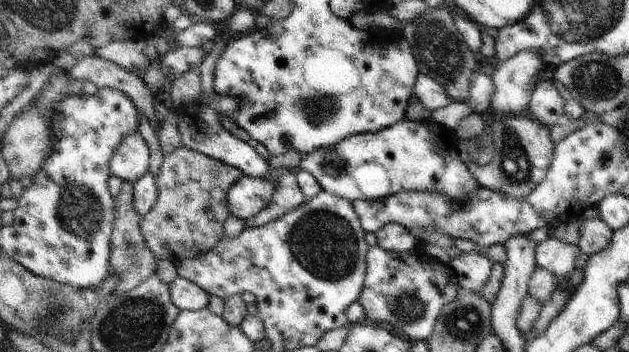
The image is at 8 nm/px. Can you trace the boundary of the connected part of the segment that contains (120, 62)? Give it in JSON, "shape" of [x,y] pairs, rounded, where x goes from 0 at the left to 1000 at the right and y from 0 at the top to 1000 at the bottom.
{"shape":[[[175,119],[164,136],[154,136],[149,145],[149,156],[183,179],[188,190],[192,190],[197,202],[215,213],[216,219],[227,222],[229,210],[237,196],[237,168],[227,156],[229,125],[218,119]]]}

